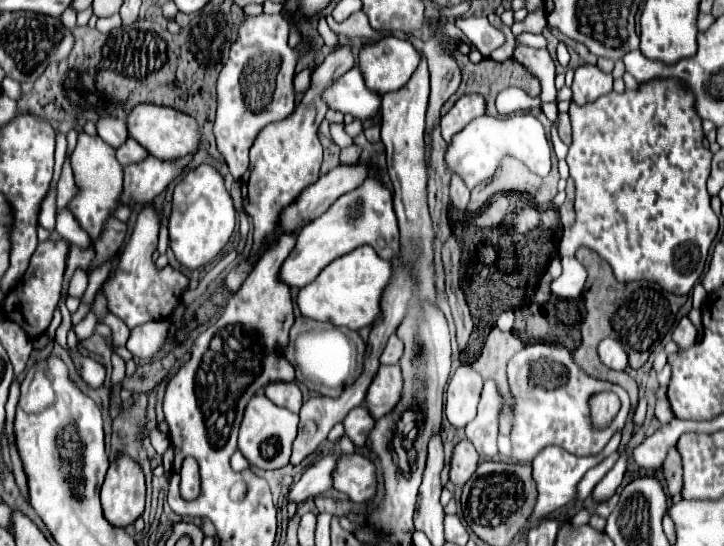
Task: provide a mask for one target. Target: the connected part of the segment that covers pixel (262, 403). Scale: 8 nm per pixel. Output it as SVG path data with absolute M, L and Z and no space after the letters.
M256 394L244 412L244 420L240 426L238 436L238 450L244 454L244 458L262 470L274 470L282 468L290 460L290 448L296 436L298 426L298 414L290 412L288 408L276 406L272 400L268 400L264 394Z

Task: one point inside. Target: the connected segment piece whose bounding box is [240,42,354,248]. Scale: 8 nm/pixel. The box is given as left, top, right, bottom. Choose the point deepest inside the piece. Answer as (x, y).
(286, 157)

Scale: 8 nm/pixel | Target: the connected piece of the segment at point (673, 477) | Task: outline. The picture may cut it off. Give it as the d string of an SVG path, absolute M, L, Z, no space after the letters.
M672 446L668 450L668 456L664 460L664 476L668 482L668 492L672 496L674 502L682 500L682 458L676 450L676 446Z

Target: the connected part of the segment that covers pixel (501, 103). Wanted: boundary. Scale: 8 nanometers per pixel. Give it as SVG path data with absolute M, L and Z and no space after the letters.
M506 88L496 98L496 108L502 116L516 114L516 112L528 112L530 108L540 107L541 103L540 97L528 96L520 88Z

